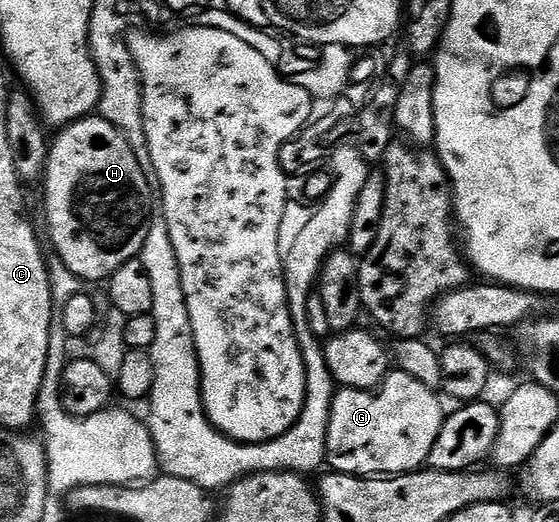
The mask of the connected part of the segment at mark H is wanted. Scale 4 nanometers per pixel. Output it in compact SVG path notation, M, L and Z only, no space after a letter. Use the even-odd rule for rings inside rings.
M98 115L82 117L80 121L74 121L72 125L62 126L56 133L59 134L56 137L54 134L47 151L47 168L41 182L41 190L43 189L44 195L47 196L48 215L63 221L63 226L55 225L52 227L51 241L55 244L55 249L59 252L59 257L63 260L64 267L73 276L80 277L83 281L100 281L100 283L103 283L115 274L117 267L136 260L141 250L143 250L145 235L149 235L149 223L151 222L151 210L153 208L151 185L147 182L150 181L149 175L145 171L141 171L141 163L137 163L137 155L133 155L133 147L129 147L125 135L121 135L121 131L117 131L117 127L113 127L113 123L109 123L104 117Z

